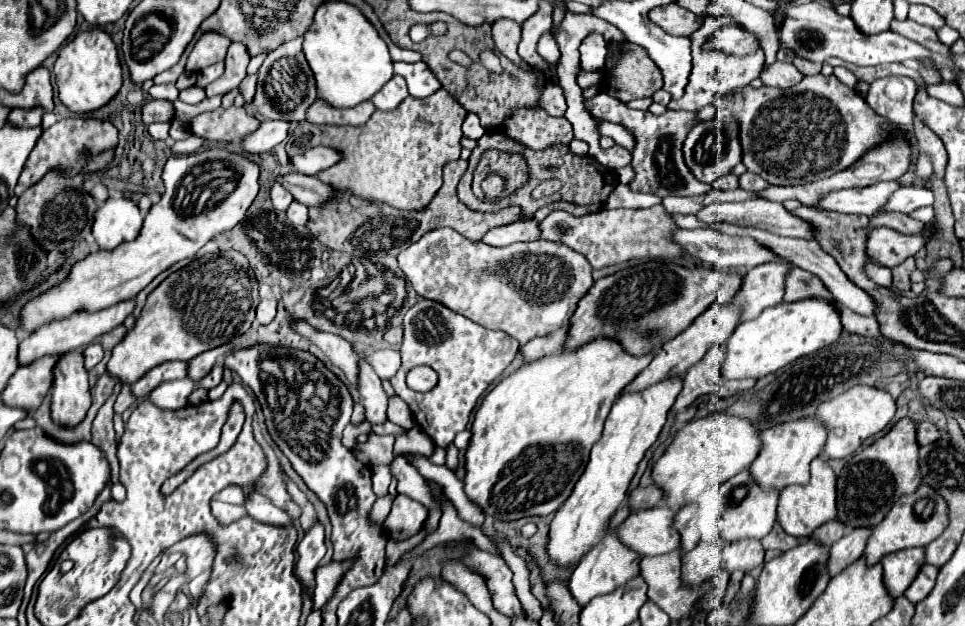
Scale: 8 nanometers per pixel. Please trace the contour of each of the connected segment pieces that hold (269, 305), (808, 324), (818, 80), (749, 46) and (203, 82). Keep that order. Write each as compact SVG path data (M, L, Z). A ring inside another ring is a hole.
M260 300L258 308L256 308L256 320L260 324L270 324L276 316L276 306L278 306L276 300Z
M800 300L792 304L780 304L776 308L764 310L758 318L740 322L734 334L726 342L726 358L720 366L720 374L726 380L754 378L760 380L786 364L830 346L838 340L842 332L840 314L826 300Z
M806 76L802 84L796 84L792 88L744 86L724 94L720 100L716 100L714 106L716 116L732 116L738 122L744 166L750 172L760 174L768 184L776 186L794 186L828 178L850 168L866 152L894 138L890 122L878 116L854 88L844 86L836 76Z
M722 26L718 32L706 42L706 48L720 48L726 52L734 52L738 56L750 54L760 46L758 38L744 30L742 26Z
M218 62L218 64L214 64L214 66L208 66L206 70L202 70L200 74L198 74L198 80L196 80L196 84L200 86L200 88L206 88L210 82L214 82L216 78L220 78L224 74L224 62Z

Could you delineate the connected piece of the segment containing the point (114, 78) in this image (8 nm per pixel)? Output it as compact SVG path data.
M100 28L80 32L62 50L54 66L60 102L76 114L94 112L108 104L122 86L122 66L114 40Z

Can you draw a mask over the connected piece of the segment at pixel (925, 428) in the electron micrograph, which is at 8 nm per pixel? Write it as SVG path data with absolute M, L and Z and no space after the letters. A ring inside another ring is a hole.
M922 422L922 424L918 426L918 444L920 444L920 446L932 444L932 442L936 442L936 440L940 440L940 438L942 438L942 434L940 434L940 430L938 430L932 422Z

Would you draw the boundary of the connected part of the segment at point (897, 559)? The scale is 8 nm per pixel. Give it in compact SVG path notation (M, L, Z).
M908 548L894 554L884 556L884 584L888 592L898 598L906 592L906 588L914 582L920 568L926 564L924 548Z

